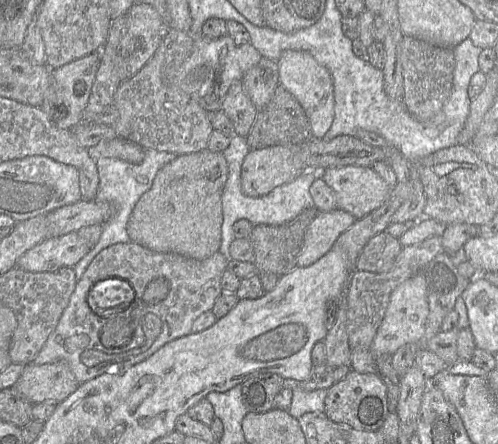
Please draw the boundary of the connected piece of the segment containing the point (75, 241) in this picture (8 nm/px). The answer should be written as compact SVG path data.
M77 232L45 239L19 257L16 267L28 272L53 272L74 267L91 249Z

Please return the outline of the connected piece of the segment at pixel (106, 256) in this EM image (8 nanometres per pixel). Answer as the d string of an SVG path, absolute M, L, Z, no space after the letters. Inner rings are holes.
M132 241L111 245L99 252L89 264L70 297L57 326L49 335L33 364L56 361L68 364L79 384L104 373L119 373L138 364L166 343L191 333L194 320L211 311L222 294L221 277L229 262L227 254L217 251L212 256L196 260L176 253L160 253ZM120 278L128 281L135 292L130 314L116 316L113 311L97 315L87 304L87 294L98 281ZM129 317L135 324L130 342L119 348L107 348L101 340L103 326L112 319Z

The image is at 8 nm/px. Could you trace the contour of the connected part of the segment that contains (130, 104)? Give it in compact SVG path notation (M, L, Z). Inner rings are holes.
M171 29L150 61L131 79L121 82L113 102L119 112L114 125L118 137L154 149L175 153L178 156L207 149L214 131L209 112L182 90L166 85L162 80L163 69L169 64L181 64L193 50L195 36L190 32Z

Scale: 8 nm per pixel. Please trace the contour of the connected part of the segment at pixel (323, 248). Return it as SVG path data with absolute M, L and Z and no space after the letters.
M341 209L319 211L306 230L297 266L309 266L326 255L337 238L355 221L352 214Z

